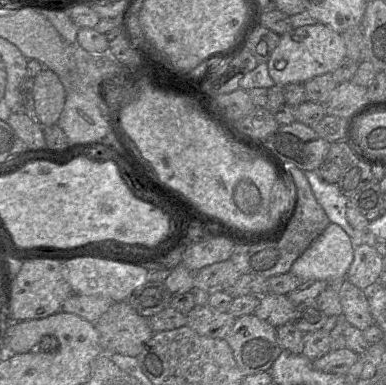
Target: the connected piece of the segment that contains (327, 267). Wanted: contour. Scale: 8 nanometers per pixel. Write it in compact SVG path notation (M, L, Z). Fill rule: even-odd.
M330 223L294 262L290 272L301 281L322 280L330 286L346 279L355 245L344 229Z

